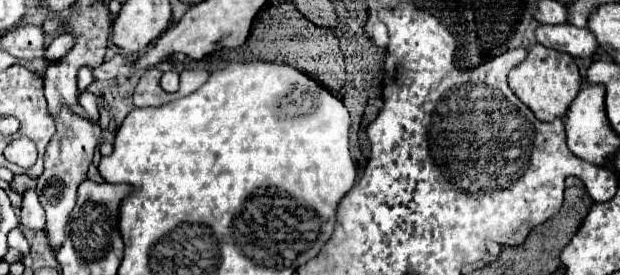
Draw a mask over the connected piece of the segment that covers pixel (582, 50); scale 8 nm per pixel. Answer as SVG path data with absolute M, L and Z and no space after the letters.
M540 25L536 29L536 41L544 47L570 53L574 57L592 57L598 49L596 37L588 29L574 25Z

